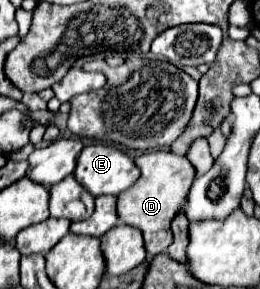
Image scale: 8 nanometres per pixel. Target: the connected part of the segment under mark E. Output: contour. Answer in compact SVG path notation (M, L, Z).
M97 142L82 149L74 171L80 185L94 197L120 195L140 177L134 159L111 143Z

